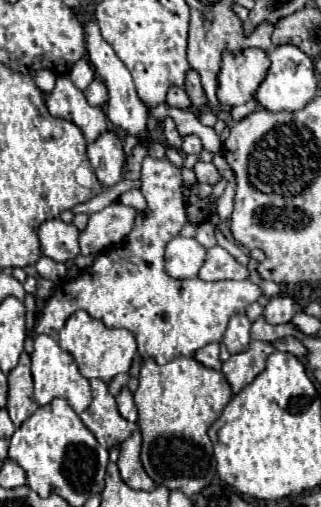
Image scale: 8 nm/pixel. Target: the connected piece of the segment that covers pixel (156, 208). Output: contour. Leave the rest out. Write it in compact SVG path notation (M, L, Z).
M145 156L141 192L149 204L147 218L139 214L131 234L119 244L109 246L105 254L99 254L93 266L83 270L81 276L63 282L55 290L45 302L43 314L37 318L37 334L57 338L67 318L77 310L85 310L93 318L99 318L107 328L127 328L133 332L139 354L157 364L165 364L177 356L193 356L199 348L211 342L221 342L229 318L233 314L245 314L247 306L259 300L263 292L251 280L201 282L199 278L175 280L167 276L163 268L165 246L187 224L181 200L181 172L169 160Z

